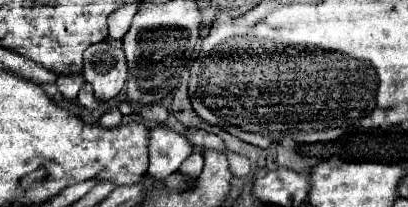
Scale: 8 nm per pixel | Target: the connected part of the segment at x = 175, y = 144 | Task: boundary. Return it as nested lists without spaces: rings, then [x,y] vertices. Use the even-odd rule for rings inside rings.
[[[155,125],[151,129],[149,153],[151,153],[149,175],[165,179],[167,175],[175,173],[181,167],[181,163],[193,153],[193,147],[185,137],[181,137],[167,125]]]

